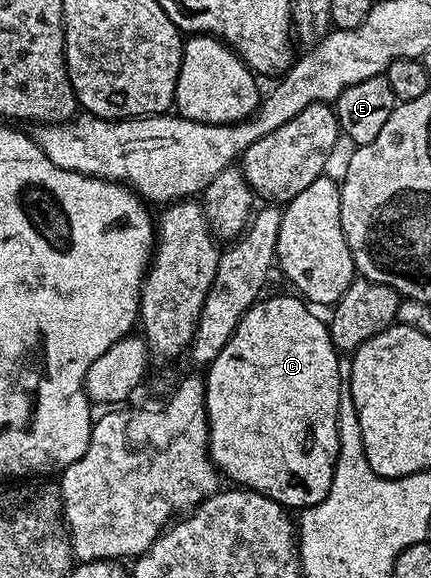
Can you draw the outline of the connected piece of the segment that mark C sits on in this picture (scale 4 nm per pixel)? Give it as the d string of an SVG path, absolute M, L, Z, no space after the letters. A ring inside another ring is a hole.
M296 295L289 296L269 296L252 304L243 314L239 326L235 326L235 334L219 350L216 358L207 366L209 373L204 373L205 381L205 405L207 406L207 416L209 418L209 456L213 459L218 473L229 480L234 480L236 487L241 490L258 492L275 502L279 502L286 510L300 510L310 508L323 498L327 498L327 490L331 490L331 482L335 474L337 465L337 455L339 454L339 426L337 425L337 415L339 414L339 390L343 386L343 364L340 364L337 347L329 337L329 330L326 321L321 321L316 316L314 309L306 301Z

